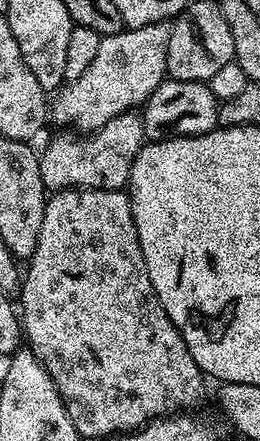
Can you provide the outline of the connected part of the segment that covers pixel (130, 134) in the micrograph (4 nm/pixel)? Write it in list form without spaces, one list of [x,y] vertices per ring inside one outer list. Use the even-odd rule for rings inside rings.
[[[135,111],[118,114],[118,118],[110,118],[106,126],[97,128],[95,132],[77,134],[72,130],[64,130],[61,136],[56,136],[44,152],[39,153],[40,173],[45,189],[52,192],[62,192],[65,188],[105,188],[106,190],[120,190],[125,187],[130,178],[130,170],[134,166],[134,158],[146,143],[143,119]]]

